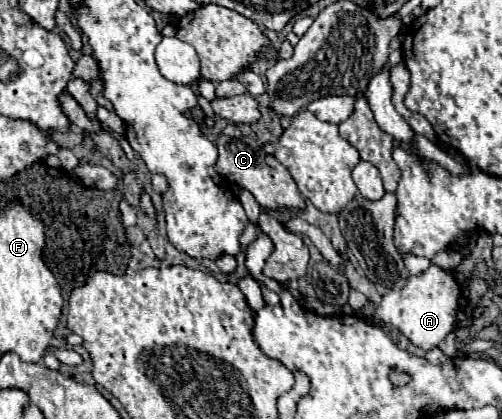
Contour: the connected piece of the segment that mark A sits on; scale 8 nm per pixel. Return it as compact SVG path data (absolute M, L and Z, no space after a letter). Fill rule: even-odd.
M432 265L426 273L418 277L410 275L406 287L388 291L382 297L382 303L376 307L374 315L382 323L396 327L404 337L410 339L412 345L428 351L428 349L434 349L456 325L456 311L460 307L458 287L460 283L452 273Z

